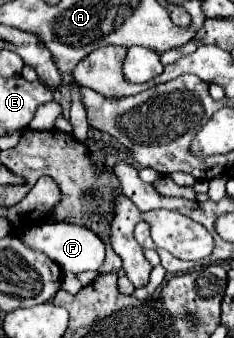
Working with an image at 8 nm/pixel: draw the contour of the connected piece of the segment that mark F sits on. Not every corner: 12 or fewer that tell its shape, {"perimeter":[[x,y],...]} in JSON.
{"perimeter":[[44,222],[16,234],[64,272],[98,272],[104,242],[88,228]]}

